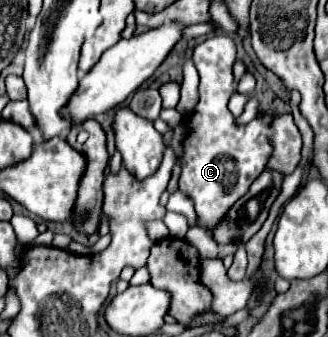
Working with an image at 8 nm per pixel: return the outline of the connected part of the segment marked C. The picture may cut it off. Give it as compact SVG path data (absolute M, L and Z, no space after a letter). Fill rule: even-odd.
M228 35L208 37L194 49L192 59L200 75L200 101L190 117L190 135L184 143L180 191L192 197L200 225L208 229L222 219L234 199L240 199L264 171L270 157L268 129L272 117L254 119L244 127L234 125L234 117L226 105L230 95L236 91L232 77L236 45Z

